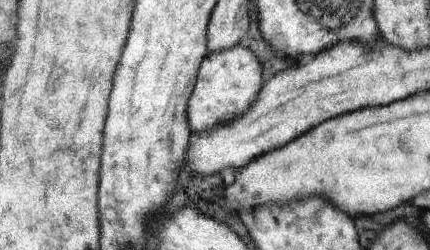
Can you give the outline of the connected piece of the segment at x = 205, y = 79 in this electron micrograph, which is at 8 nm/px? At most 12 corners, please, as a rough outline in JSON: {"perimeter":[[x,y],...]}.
{"perimeter":[[243,43],[210,51],[188,103],[194,133],[245,115],[260,62]]}

